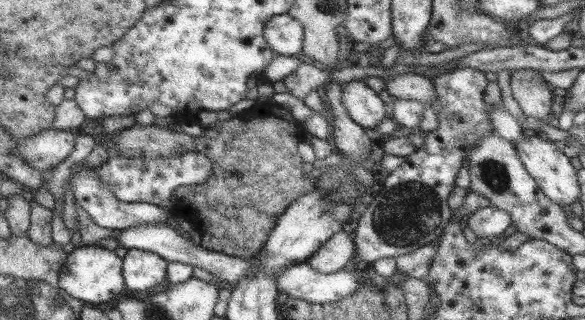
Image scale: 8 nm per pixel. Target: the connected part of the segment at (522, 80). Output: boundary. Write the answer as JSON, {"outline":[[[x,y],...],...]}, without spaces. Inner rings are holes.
{"outline":[[[535,70],[511,71],[513,97],[524,115],[546,121],[551,113],[553,87]]]}

